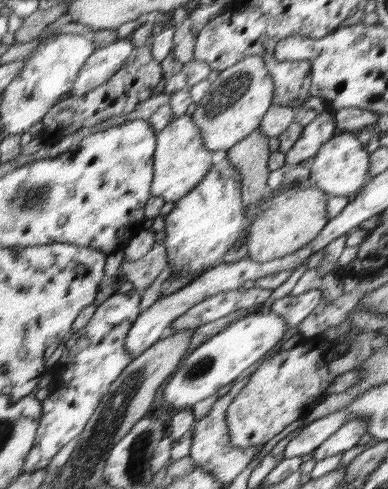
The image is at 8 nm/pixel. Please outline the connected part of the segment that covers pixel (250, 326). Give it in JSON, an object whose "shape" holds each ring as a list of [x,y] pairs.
{"shape":[[[257,309],[231,323],[228,328],[212,336],[208,343],[202,344],[192,356],[187,356],[165,388],[165,400],[173,412],[195,408],[198,403],[212,397],[222,386],[236,380],[236,376],[240,376],[242,370],[246,370],[266,355],[282,340],[287,331],[288,326],[283,316],[278,316],[272,311],[262,313]]]}

